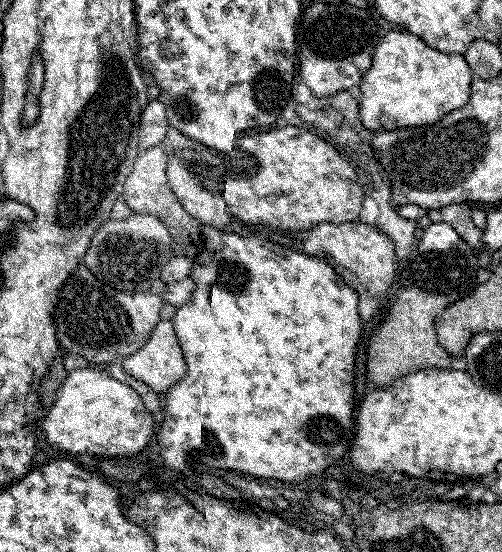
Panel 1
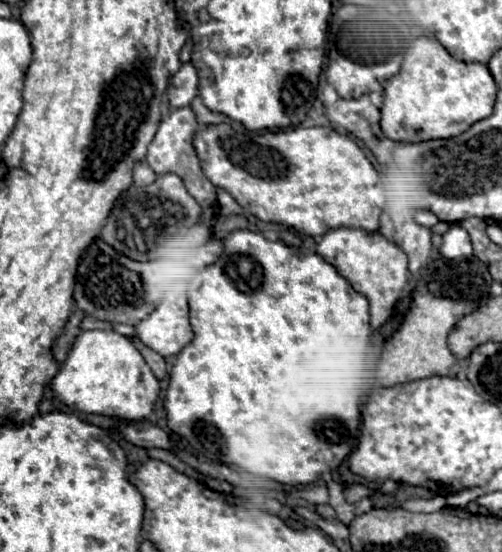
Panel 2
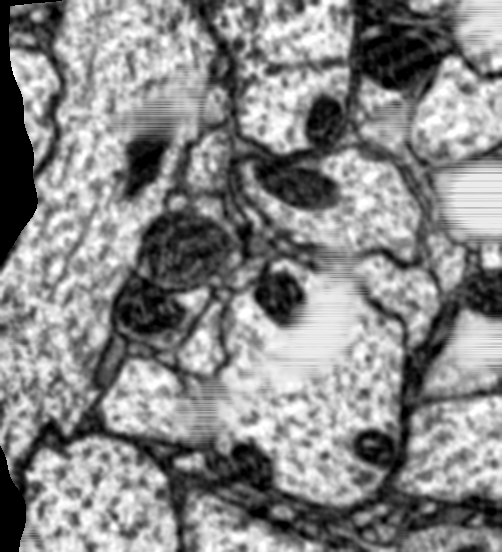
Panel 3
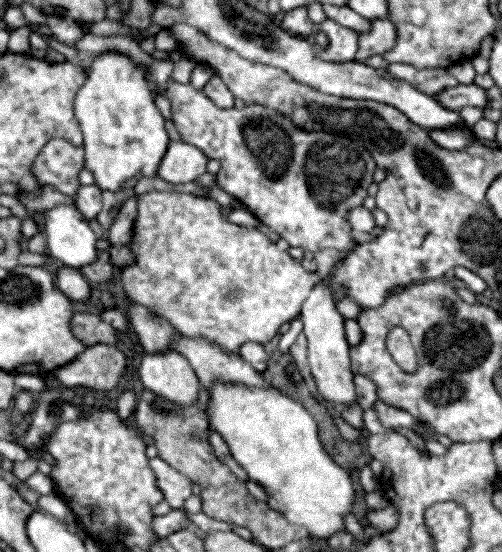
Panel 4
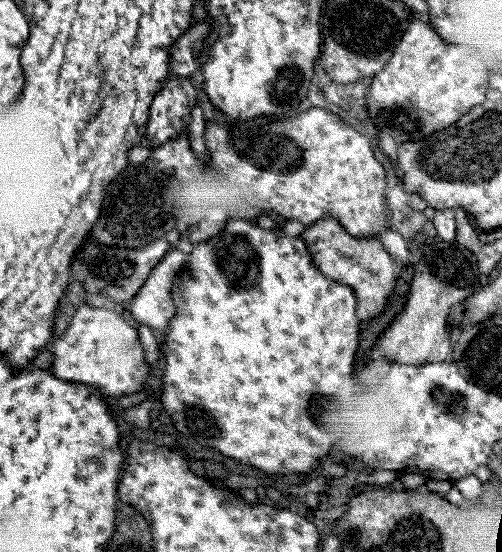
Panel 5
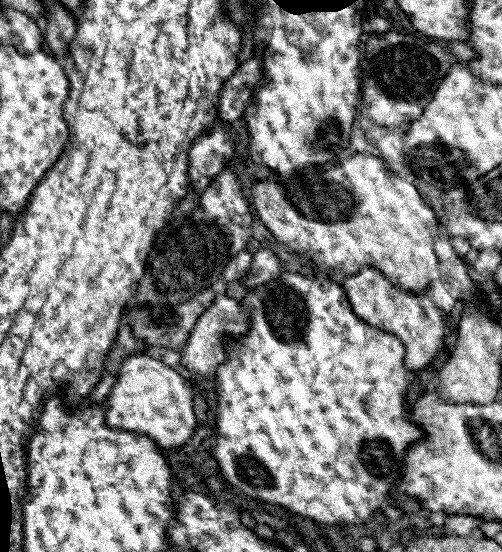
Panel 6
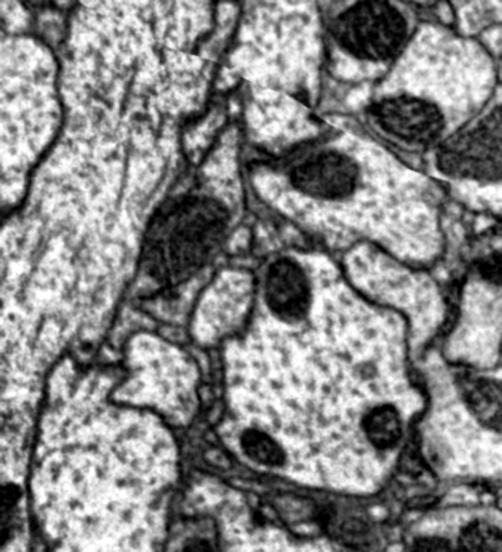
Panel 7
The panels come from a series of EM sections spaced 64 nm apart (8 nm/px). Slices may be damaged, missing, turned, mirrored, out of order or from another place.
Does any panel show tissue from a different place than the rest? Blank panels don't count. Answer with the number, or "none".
4

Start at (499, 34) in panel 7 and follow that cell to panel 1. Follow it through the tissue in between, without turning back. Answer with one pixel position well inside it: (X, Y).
(485, 60)

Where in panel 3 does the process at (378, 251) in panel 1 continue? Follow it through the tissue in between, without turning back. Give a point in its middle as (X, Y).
(409, 291)

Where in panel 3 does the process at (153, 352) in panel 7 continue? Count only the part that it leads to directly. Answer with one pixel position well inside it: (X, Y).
(147, 400)

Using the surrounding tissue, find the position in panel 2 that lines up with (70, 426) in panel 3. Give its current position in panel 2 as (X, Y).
(34, 398)

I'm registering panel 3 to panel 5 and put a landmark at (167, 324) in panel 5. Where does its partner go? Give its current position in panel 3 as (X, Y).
(219, 370)

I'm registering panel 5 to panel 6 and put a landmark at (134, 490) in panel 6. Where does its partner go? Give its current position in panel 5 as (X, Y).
(87, 441)

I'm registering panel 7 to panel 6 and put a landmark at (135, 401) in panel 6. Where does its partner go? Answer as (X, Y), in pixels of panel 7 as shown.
(134, 378)

